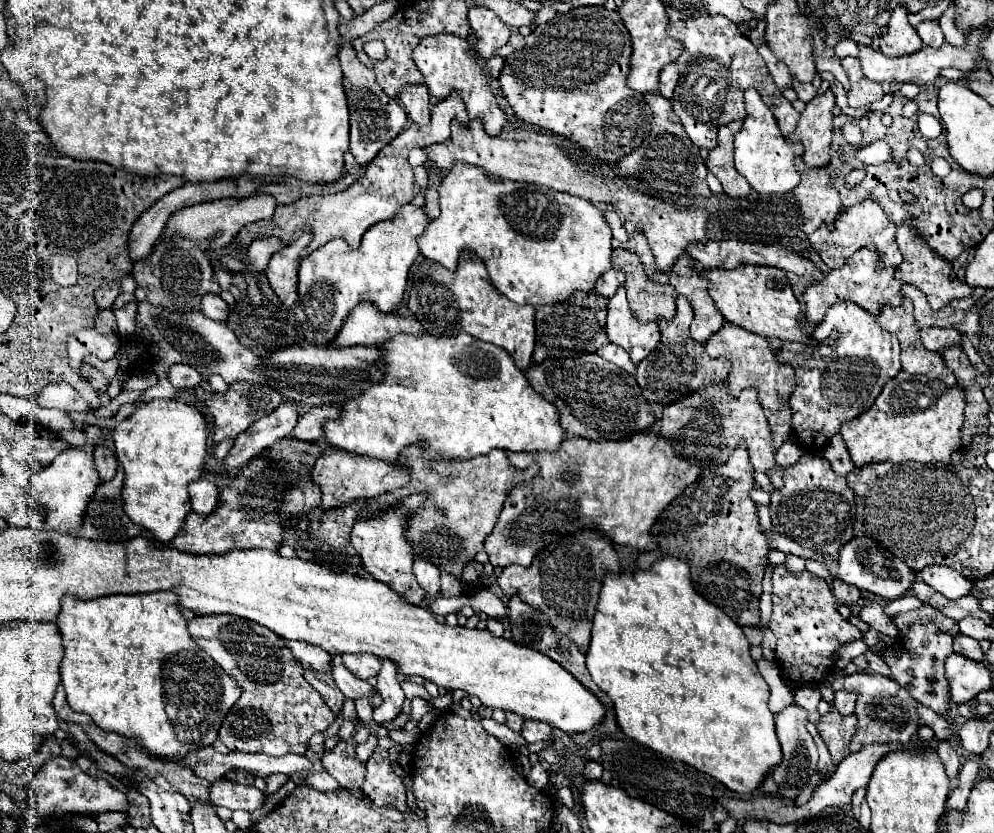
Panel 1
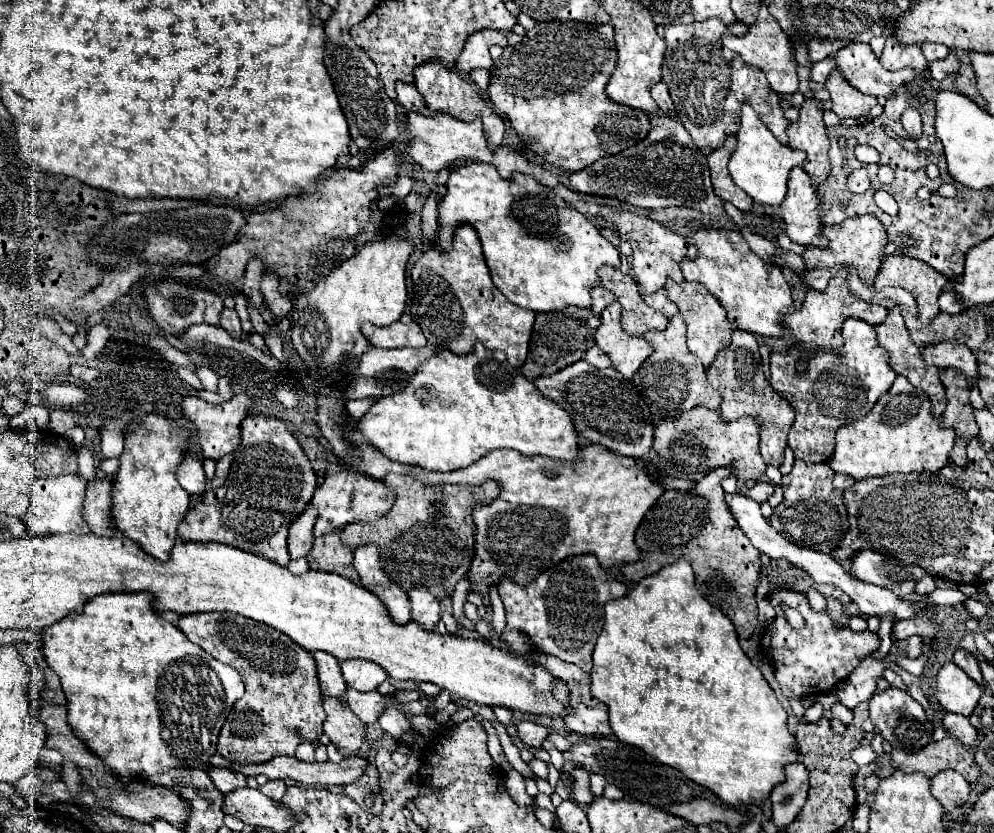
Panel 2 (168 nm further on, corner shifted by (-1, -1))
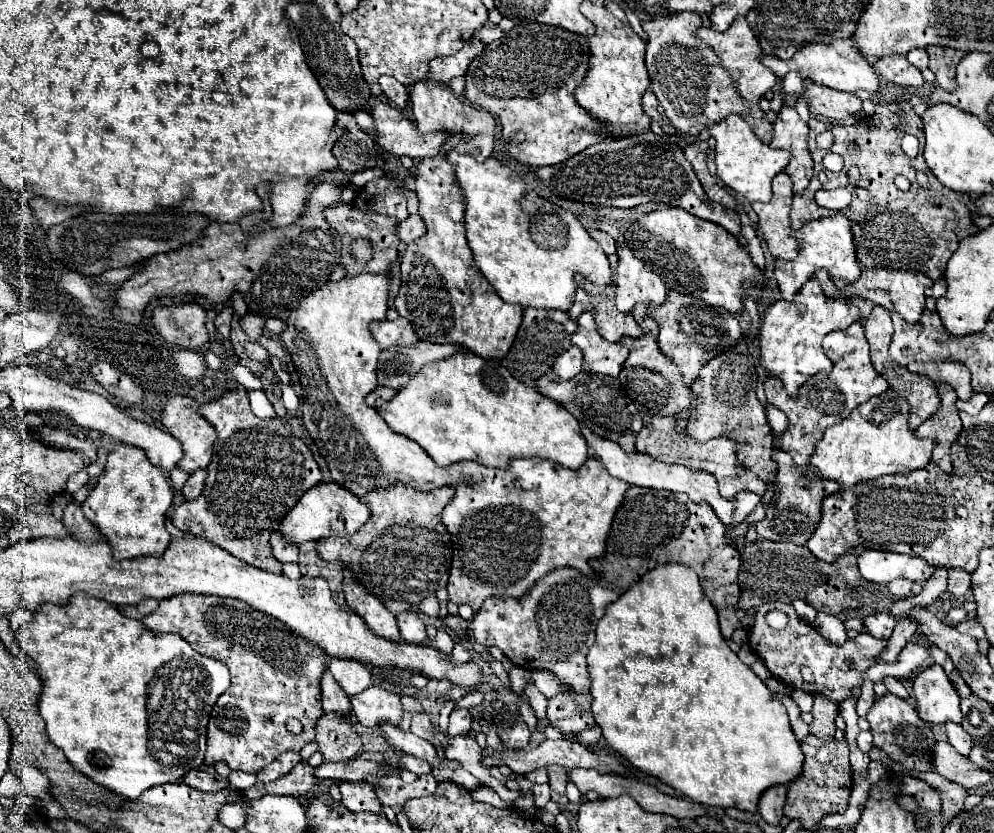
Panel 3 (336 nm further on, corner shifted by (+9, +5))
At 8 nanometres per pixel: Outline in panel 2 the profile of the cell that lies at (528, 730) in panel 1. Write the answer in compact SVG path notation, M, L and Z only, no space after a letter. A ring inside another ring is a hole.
M520 720L516 722L518 728L518 740L526 746L526 748L540 748L544 738L548 736L548 730L540 724L528 722L528 720Z

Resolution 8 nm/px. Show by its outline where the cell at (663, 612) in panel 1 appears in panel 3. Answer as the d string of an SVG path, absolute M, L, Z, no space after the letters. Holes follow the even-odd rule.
M664 564L654 570L650 570L638 584L634 584L630 590L626 590L616 602L606 606L604 616L600 618L596 626L596 642L588 650L588 674L590 674L590 694L594 696L592 702L592 712L596 724L602 728L602 734L606 742L620 752L624 758L628 758L638 770L652 774L672 788L680 790L684 796L706 804L706 806L720 806L720 808L740 808L748 812L756 812L758 808L758 798L762 792L774 784L788 784L790 780L798 778L802 772L802 762L804 754L800 750L798 740L794 738L794 732L788 722L786 708L780 700L772 696L772 692L766 688L766 684L746 666L726 644L726 640L720 634L718 626L718 614L710 600L704 596L698 576L694 570L682 566L682 564Z

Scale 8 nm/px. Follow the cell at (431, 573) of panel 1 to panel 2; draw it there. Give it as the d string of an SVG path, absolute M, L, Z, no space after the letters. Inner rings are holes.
M414 588L408 592L410 598L410 614L412 622L420 624L424 630L434 630L440 622L440 602L426 590L426 588Z

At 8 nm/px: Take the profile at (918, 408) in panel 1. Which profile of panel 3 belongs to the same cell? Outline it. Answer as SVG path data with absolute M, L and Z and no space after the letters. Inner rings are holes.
M888 388L884 394L874 396L852 410L840 424L830 426L818 442L810 464L818 468L822 478L836 480L842 488L880 478L884 474L908 474L916 468L924 468L930 462L934 440L916 438L914 430L908 426L908 412L908 400L898 396L894 388Z

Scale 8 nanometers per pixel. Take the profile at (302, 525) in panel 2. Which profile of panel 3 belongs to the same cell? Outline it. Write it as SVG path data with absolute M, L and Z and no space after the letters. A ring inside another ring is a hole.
M274 532L270 538L272 552L278 558L278 562L298 562L298 546L290 544L280 532Z

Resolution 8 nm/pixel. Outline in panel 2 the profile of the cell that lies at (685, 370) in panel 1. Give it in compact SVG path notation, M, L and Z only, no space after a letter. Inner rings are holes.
M674 316L668 322L668 328L664 332L652 330L642 336L648 344L652 344L654 352L646 358L646 362L638 368L634 374L634 384L644 396L650 412L654 416L680 416L682 412L696 408L696 406L706 406L708 410L718 410L720 406L720 392L714 392L714 388L706 380L704 366L700 364L700 358L694 356L688 346L686 346L686 326L682 316Z

